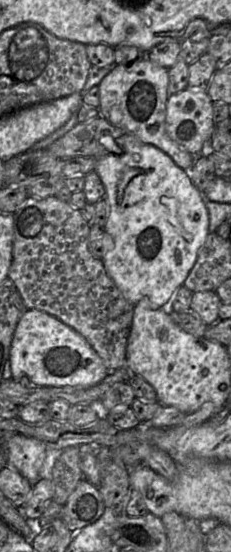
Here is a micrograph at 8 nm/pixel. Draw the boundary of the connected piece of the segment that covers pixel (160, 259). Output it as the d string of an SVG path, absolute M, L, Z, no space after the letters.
M130 133L123 135L124 153L96 158L95 171L105 187L109 204L109 217L104 227L107 252L102 262L104 268L133 305L147 300L156 307L167 307L176 290L183 286L193 268L199 249L209 232L209 214L203 194L196 188L187 172L159 148L141 142Z

